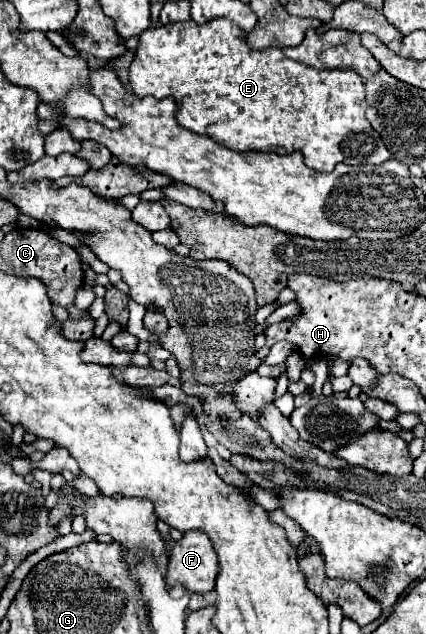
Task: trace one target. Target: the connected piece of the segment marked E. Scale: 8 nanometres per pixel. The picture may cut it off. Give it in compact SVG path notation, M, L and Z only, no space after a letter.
M214 18L204 26L194 20L156 26L140 34L136 58L130 66L130 86L136 96L176 98L178 122L196 132L208 134L232 150L260 152L302 152L306 166L330 172L336 164L384 164L390 154L380 134L366 120L366 88L354 70L318 70L290 60L280 48L252 50L246 34L228 18Z

